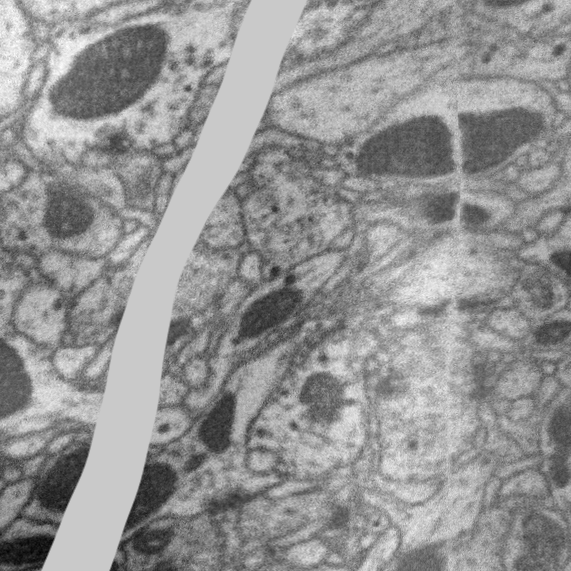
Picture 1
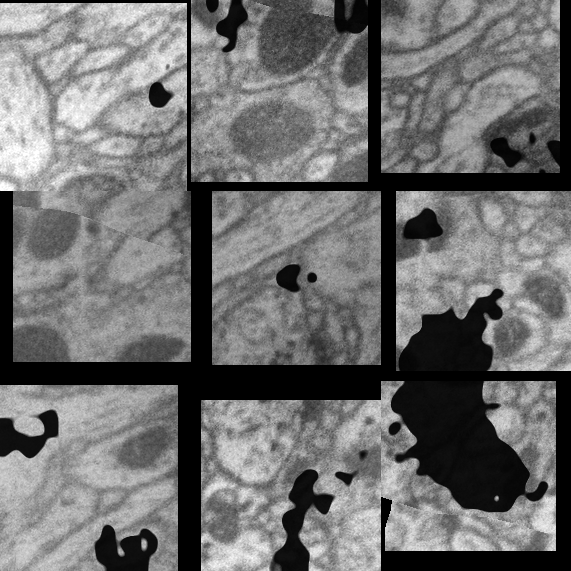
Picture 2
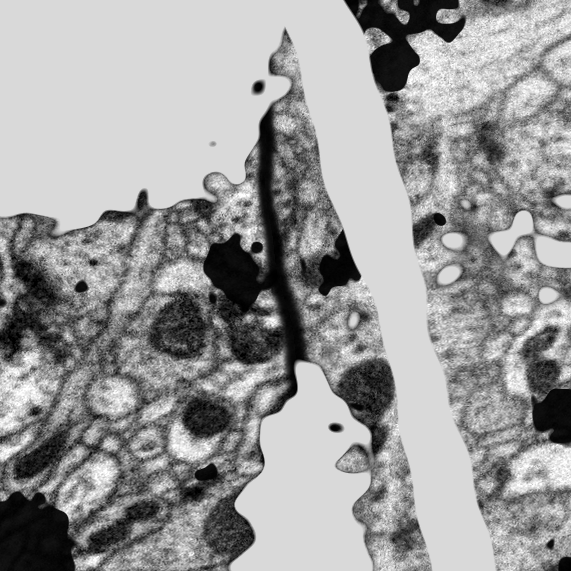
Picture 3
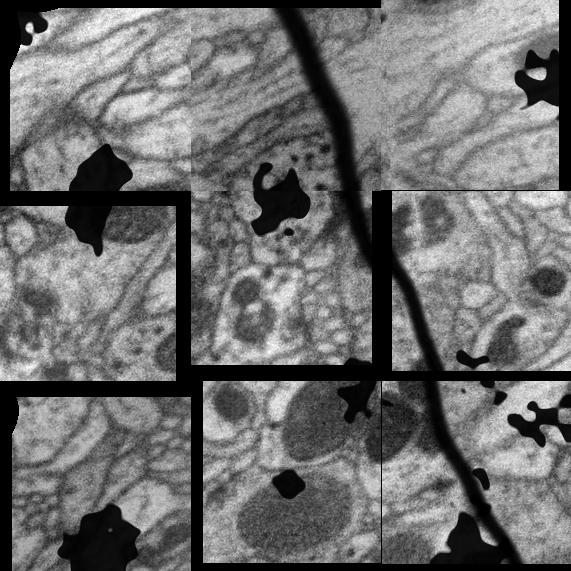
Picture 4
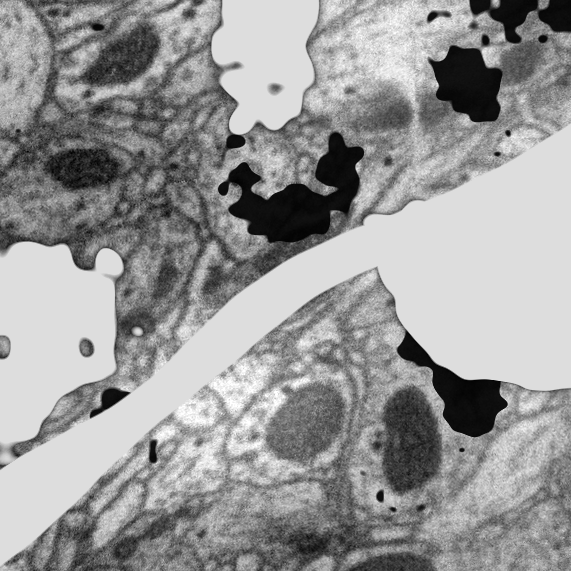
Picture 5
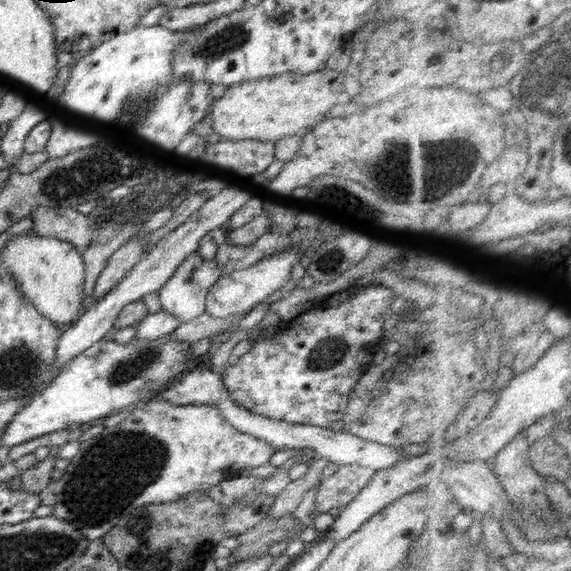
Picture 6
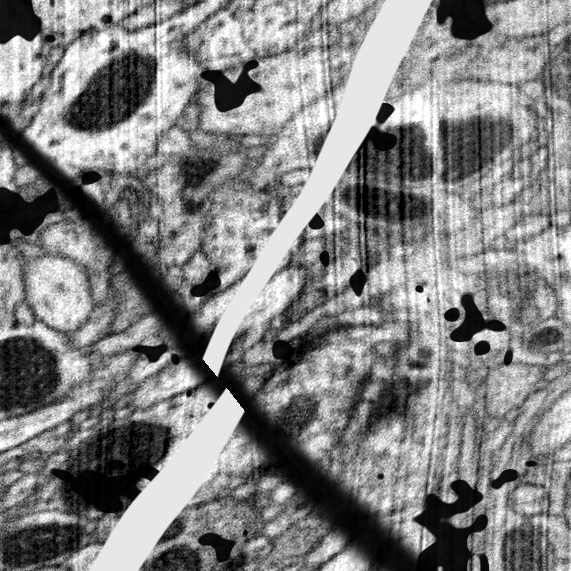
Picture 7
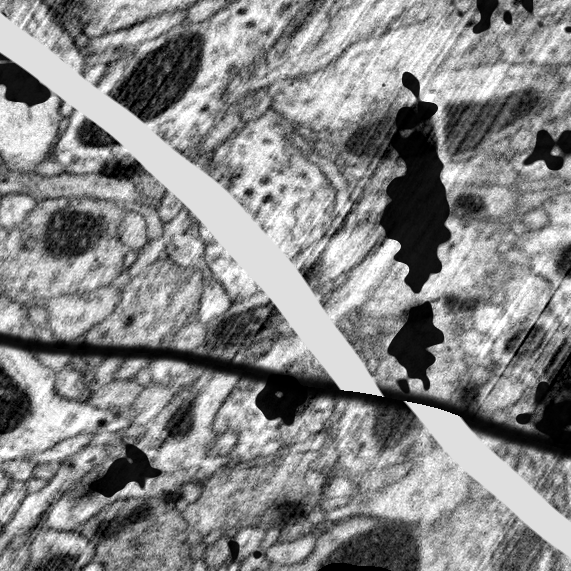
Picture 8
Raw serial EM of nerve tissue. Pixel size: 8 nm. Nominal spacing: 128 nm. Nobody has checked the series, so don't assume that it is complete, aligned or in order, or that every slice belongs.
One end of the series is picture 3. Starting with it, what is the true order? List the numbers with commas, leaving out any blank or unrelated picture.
3, 4, 2, 5, 8, 1, 7, 6

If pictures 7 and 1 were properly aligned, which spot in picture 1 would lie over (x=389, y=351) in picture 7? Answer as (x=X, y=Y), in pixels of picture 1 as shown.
(x=399, y=339)

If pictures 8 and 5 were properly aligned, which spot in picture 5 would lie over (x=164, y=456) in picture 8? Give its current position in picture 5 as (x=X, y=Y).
(x=182, y=475)

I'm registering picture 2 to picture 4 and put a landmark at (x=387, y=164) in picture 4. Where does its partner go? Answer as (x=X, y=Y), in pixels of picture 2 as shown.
(x=13, y=548)

